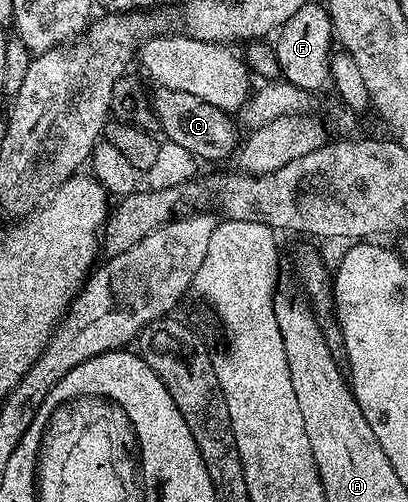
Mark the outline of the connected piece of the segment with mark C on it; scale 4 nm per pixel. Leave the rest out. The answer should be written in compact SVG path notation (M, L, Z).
M163 86L155 90L155 94L151 95L150 103L165 139L185 147L203 163L204 161L220 162L233 157L238 148L238 136L236 140L236 130L229 113L204 102L194 94L185 94L180 90L170 90Z

